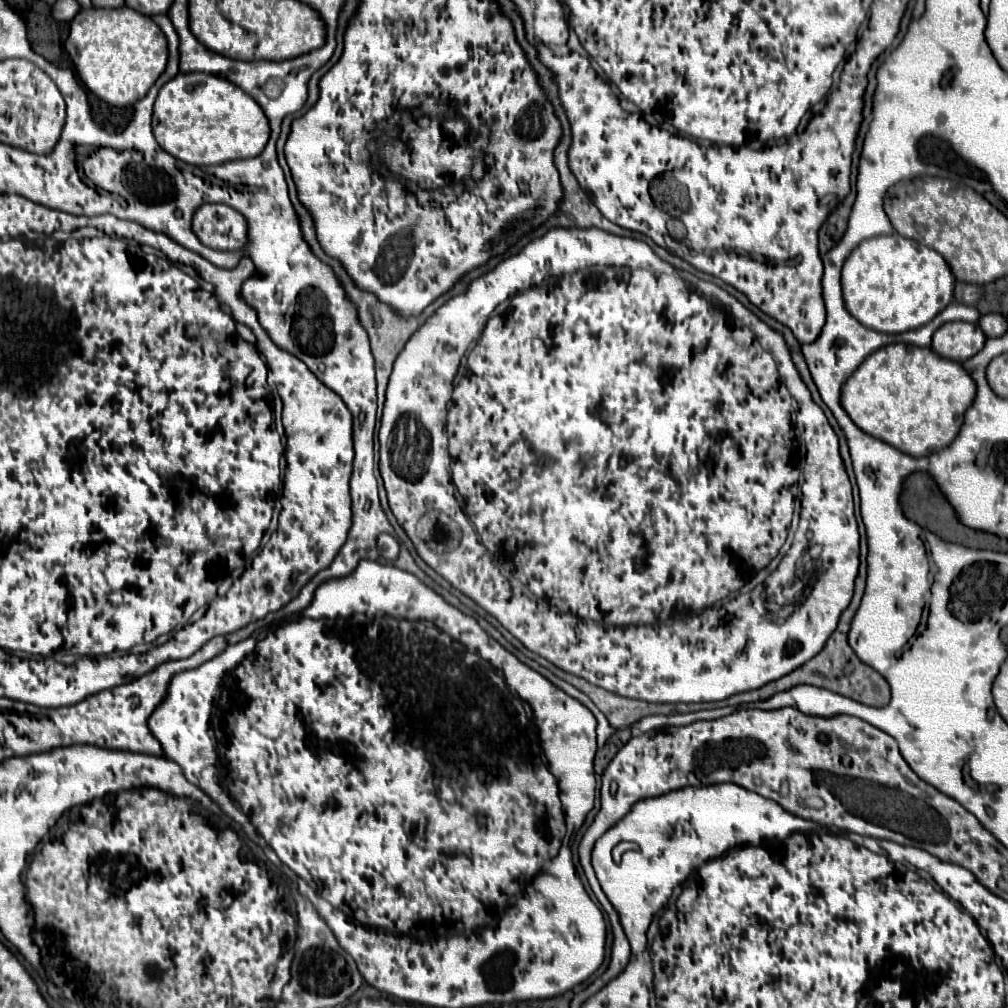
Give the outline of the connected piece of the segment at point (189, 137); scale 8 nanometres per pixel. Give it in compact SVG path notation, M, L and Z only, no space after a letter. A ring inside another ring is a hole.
M181 72L159 90L153 112L153 134L159 146L171 156L193 166L211 166L259 156L271 128L261 106L223 76Z

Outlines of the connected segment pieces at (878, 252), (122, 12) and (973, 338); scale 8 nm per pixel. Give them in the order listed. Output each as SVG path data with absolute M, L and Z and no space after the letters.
M889 234L869 238L849 254L843 264L841 284L847 310L863 326L885 334L899 334L925 326L953 302L955 276L945 258L933 248L901 234Z
M131 8L79 10L79 14L71 20L71 32L69 32L64 47L75 67L77 76L88 89L87 91L99 96L111 106L131 106L137 100L145 98L149 88L163 74L167 60L169 60L167 38L161 32L161 28L157 28L157 24L149 16L135 12Z
M947 322L933 334L933 352L939 356L965 362L985 346L987 336L979 324Z

